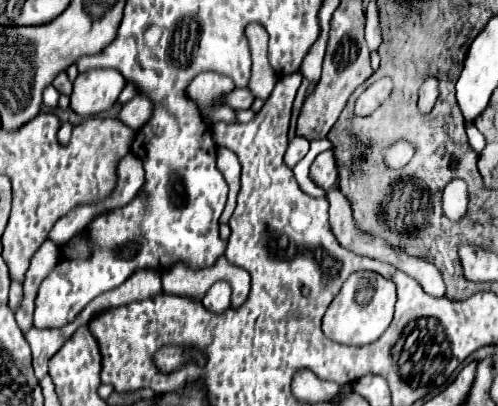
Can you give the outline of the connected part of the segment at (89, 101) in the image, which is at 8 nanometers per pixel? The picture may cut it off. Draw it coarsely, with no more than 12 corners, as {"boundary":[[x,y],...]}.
{"boundary":[[91,70],[73,84],[71,110],[109,110],[125,86],[117,70]]}

